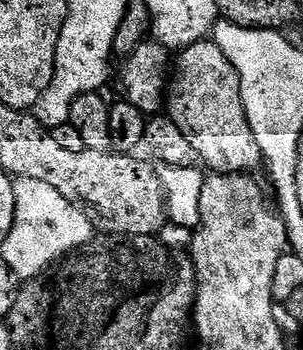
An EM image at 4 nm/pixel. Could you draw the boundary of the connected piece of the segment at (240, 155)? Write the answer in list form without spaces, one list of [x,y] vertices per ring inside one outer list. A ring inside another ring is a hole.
[[[204,39],[180,50],[171,69],[165,111],[210,172],[238,173],[248,160],[260,162],[253,129],[247,123],[243,107],[238,72],[216,41]]]

